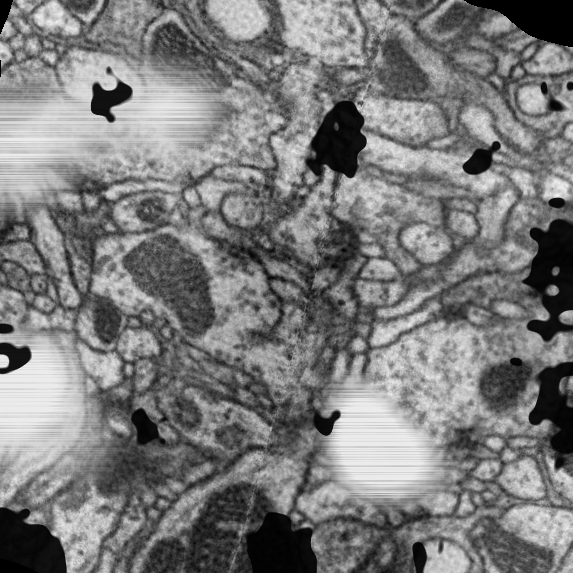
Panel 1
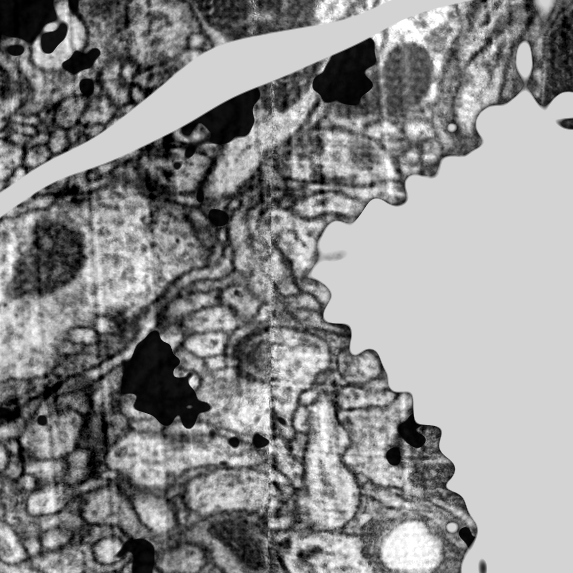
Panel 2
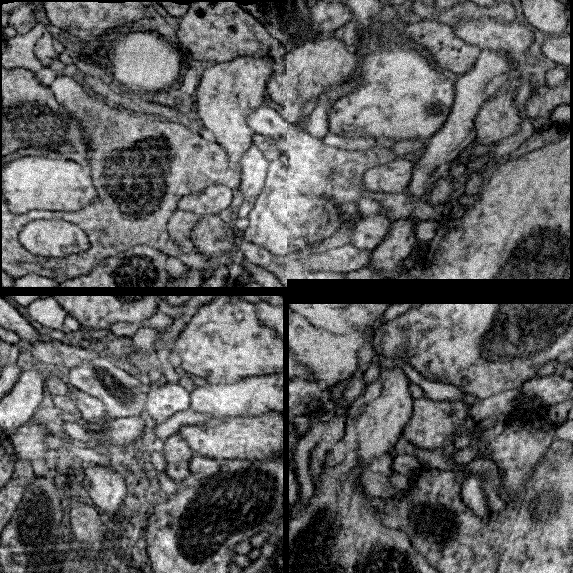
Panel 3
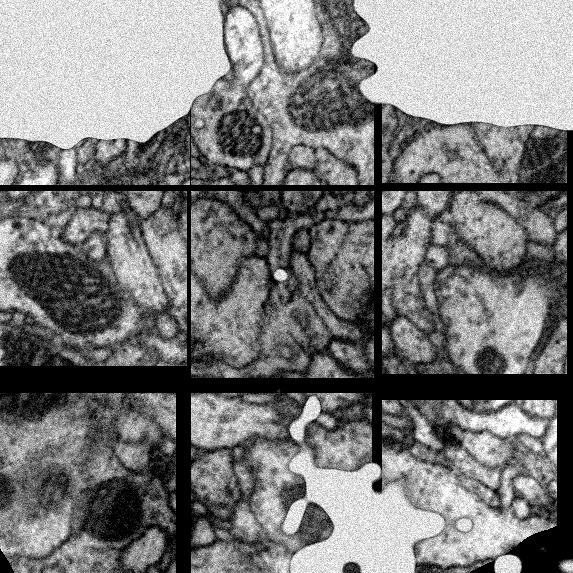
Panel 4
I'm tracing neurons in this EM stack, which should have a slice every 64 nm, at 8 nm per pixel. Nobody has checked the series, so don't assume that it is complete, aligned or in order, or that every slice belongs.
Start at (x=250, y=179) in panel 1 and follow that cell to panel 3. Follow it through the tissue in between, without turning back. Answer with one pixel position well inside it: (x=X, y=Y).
(x=213, y=199)

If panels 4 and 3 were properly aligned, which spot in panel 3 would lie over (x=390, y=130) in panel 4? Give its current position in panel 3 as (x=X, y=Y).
(x=187, y=135)

